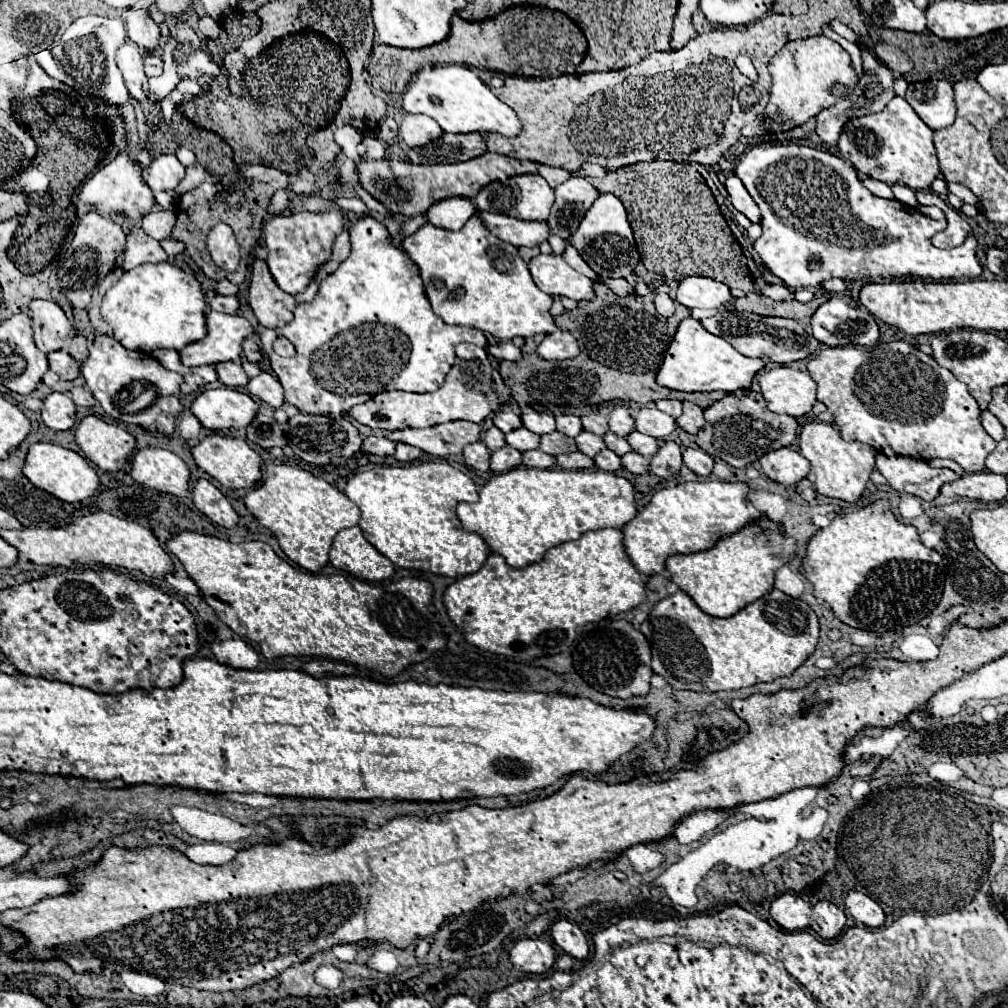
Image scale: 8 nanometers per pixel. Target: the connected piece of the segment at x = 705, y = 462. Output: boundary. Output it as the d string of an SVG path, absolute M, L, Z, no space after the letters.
M686 448L682 456L684 456L684 464L686 464L692 472L696 472L698 476L706 478L706 476L712 474L712 464L714 464L714 460L712 460L712 456L710 456L708 452L704 452L704 450L700 450L700 448Z

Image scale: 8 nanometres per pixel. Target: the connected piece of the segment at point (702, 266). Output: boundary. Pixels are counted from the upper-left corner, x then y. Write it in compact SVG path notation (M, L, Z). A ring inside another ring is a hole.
M664 160L640 162L608 172L604 178L590 178L590 184L600 194L614 194L624 204L628 212L628 222L634 230L638 252L648 272L674 280L682 280L686 276L708 276L724 282L730 288L742 288L746 296L735 300L737 312L792 318L800 322L808 334L812 332L810 318L816 308L827 300L826 296L820 295L806 304L800 304L795 299L777 302L766 298L761 292L755 292L753 278L748 276L742 248L732 236L724 216L720 214L706 180L692 164Z

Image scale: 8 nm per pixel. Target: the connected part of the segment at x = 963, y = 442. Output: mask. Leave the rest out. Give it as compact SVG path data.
M894 340L872 348L844 346L822 348L808 362L808 374L818 384L818 400L834 414L836 426L844 440L856 440L876 448L886 456L910 456L920 460L952 458L966 472L986 470L986 458L998 444L980 424L980 406L970 396L968 386L942 368L932 356L922 354L916 346Z

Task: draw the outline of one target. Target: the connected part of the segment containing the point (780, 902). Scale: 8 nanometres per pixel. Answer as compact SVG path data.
M786 892L772 902L770 914L784 930L796 932L796 930L806 930L810 926L812 906L804 902L800 896Z

